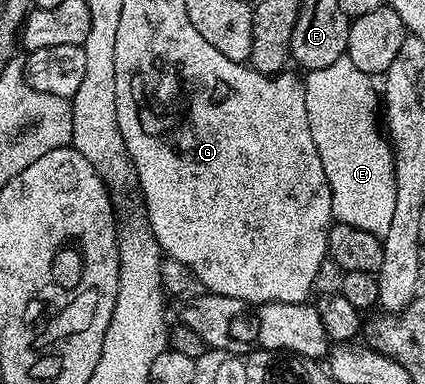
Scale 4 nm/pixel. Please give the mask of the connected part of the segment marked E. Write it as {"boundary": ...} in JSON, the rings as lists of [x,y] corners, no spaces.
{"boundary":[[[346,56],[334,60],[326,68],[307,71],[303,75],[306,88],[306,116],[310,120],[310,136],[318,148],[322,168],[332,193],[332,217],[336,222],[362,228],[362,232],[384,235],[394,216],[396,195],[396,163],[392,157],[389,139],[376,127],[378,122],[378,90],[372,87],[373,79],[364,74]]]}

